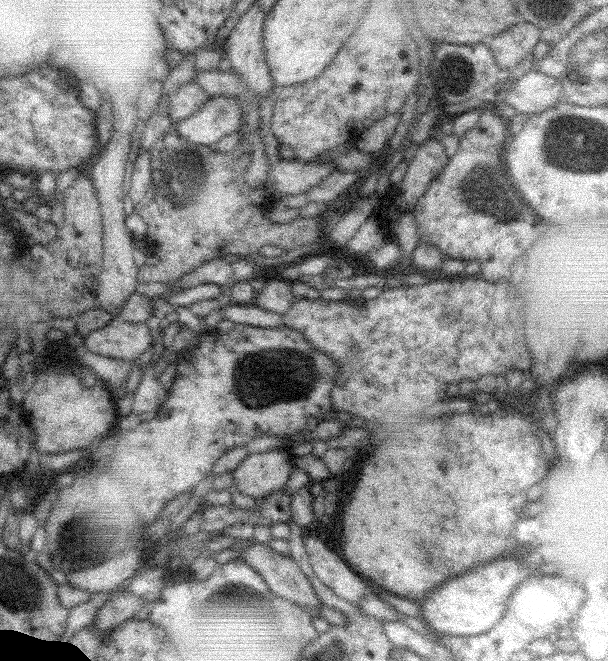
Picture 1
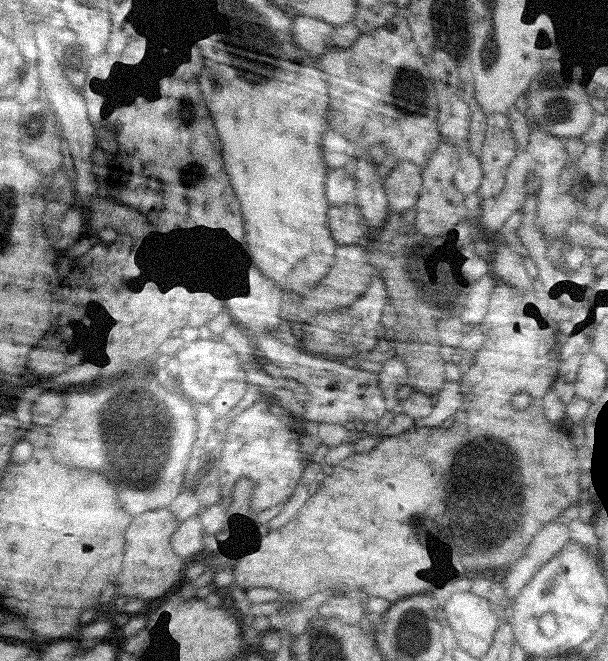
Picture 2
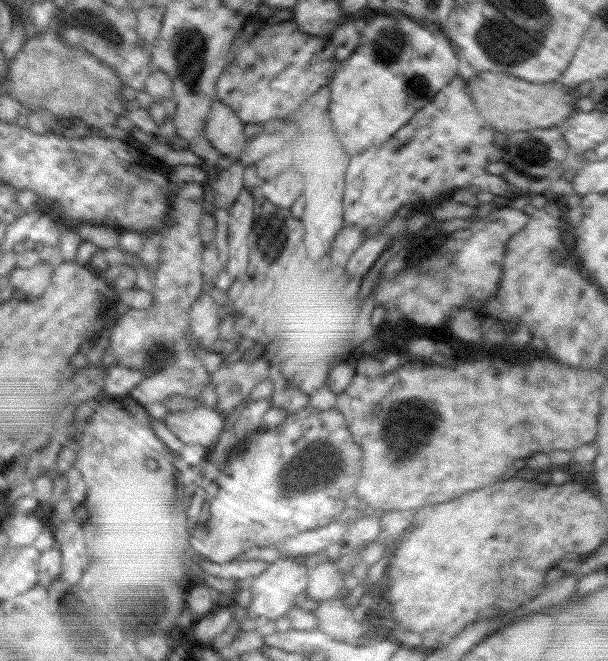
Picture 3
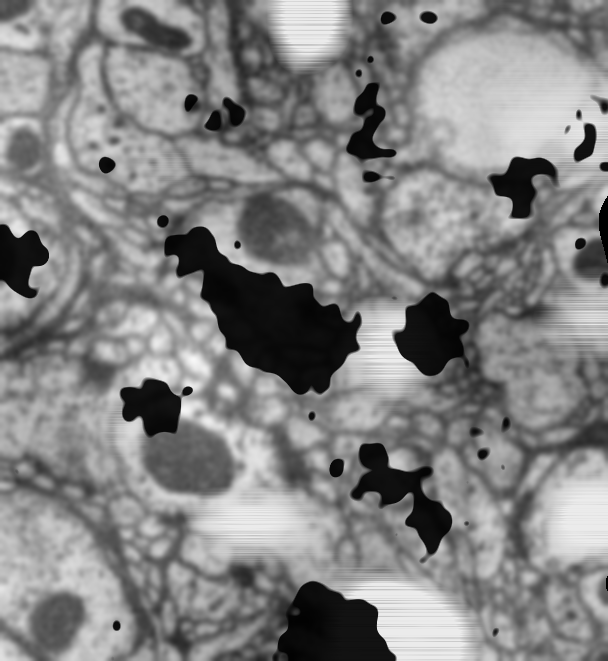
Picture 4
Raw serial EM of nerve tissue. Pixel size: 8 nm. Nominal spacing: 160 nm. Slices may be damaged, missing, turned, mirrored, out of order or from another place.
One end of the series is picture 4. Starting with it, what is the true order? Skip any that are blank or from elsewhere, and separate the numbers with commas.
4, 1, 3, 2

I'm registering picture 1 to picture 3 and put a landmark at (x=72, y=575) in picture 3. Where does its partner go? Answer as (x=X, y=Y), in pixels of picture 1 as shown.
(x=2, y=536)

